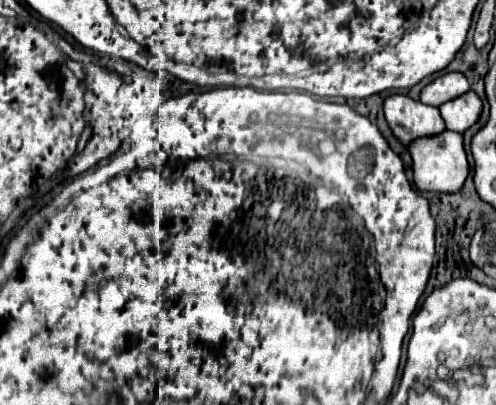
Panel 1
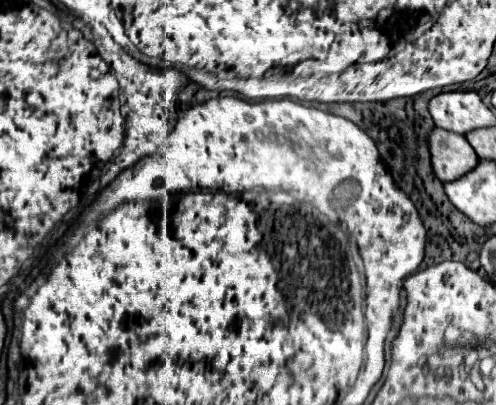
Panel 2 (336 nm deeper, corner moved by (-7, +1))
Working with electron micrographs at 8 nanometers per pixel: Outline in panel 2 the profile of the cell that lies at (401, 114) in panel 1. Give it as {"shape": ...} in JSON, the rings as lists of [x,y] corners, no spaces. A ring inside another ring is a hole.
{"shape":[[[432,128],[428,132],[428,148],[432,170],[442,182],[460,178],[478,162],[478,156],[476,152],[472,152],[468,140],[444,128]]]}

